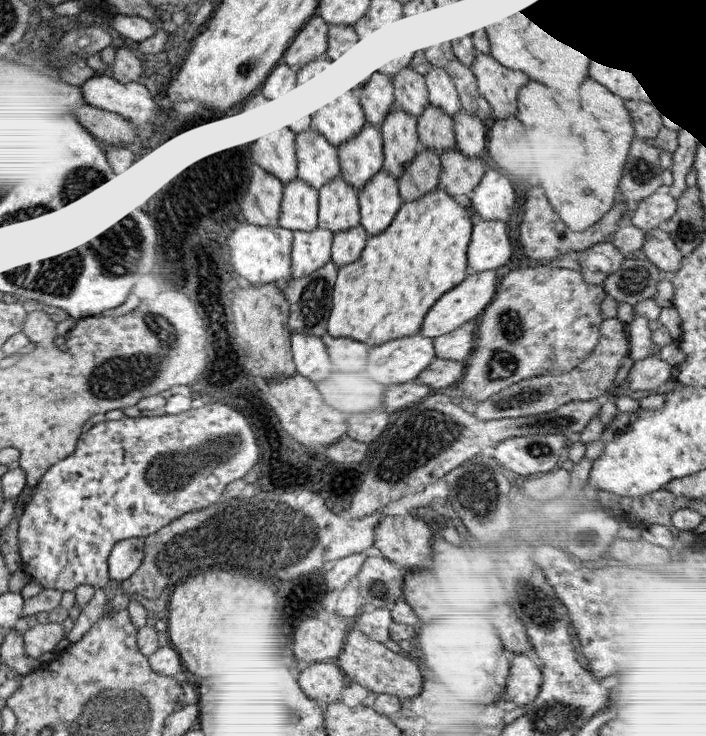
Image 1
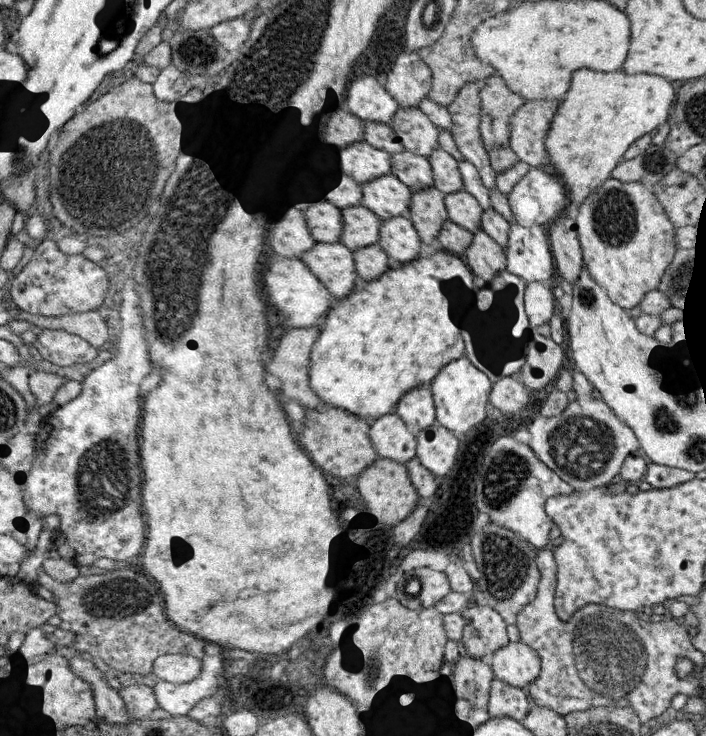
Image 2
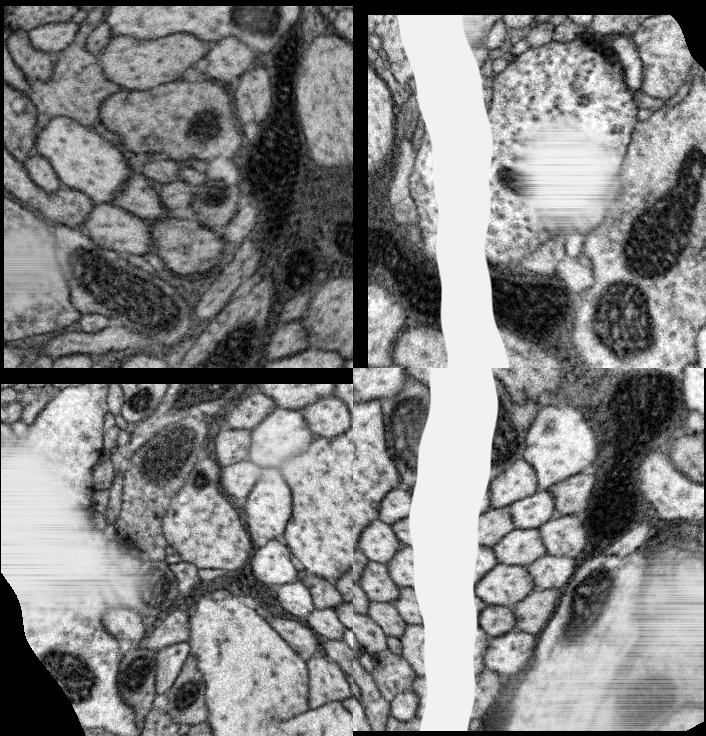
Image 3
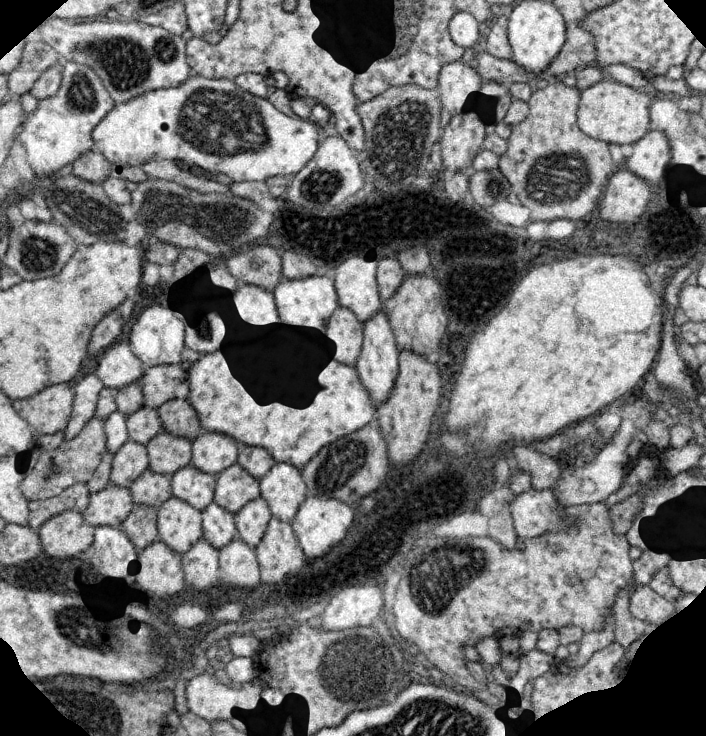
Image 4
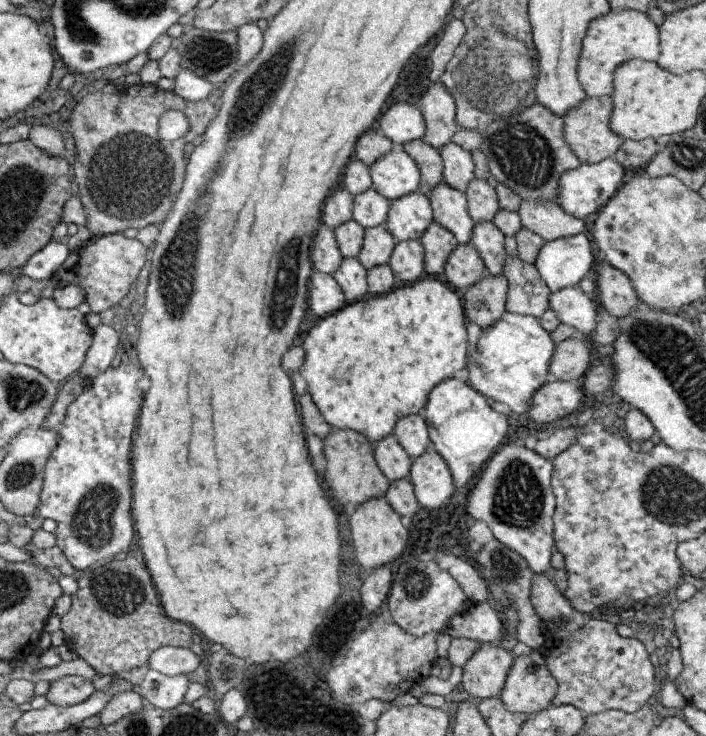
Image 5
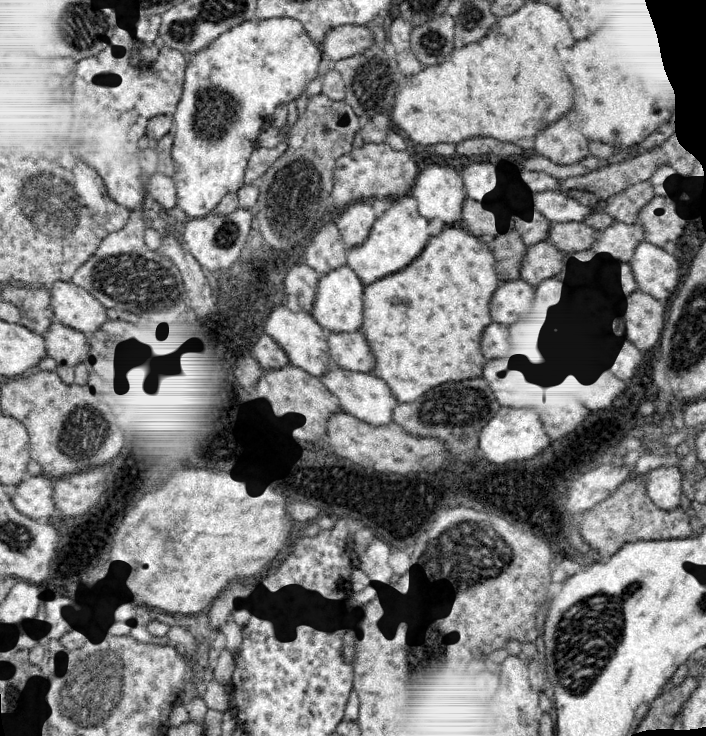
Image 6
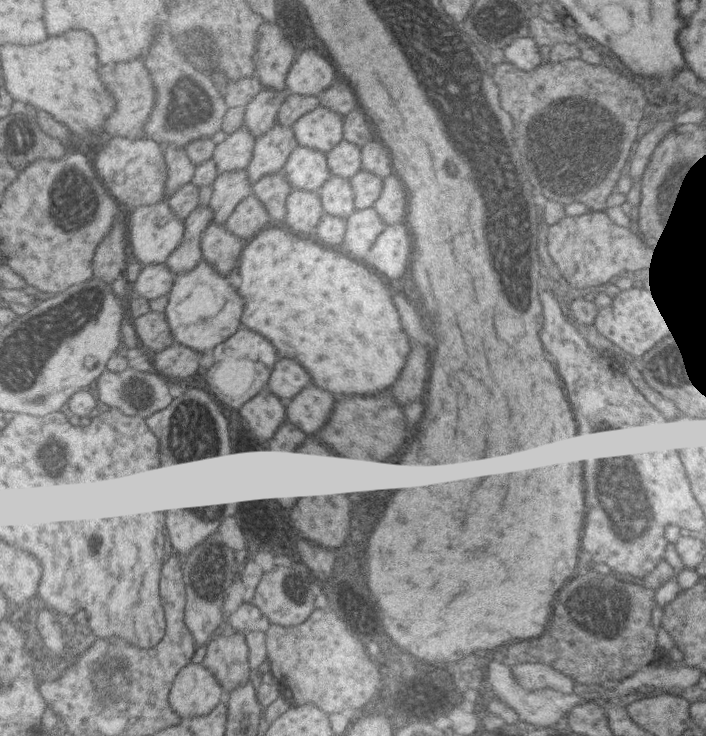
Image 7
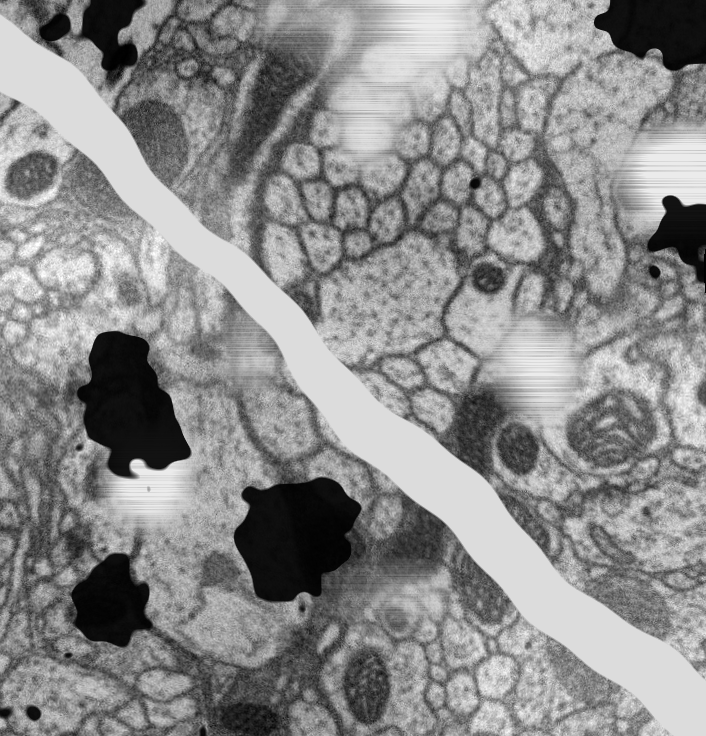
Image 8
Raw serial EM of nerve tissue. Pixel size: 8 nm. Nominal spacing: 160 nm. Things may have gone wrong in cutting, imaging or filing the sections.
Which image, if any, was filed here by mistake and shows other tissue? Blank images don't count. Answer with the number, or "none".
none

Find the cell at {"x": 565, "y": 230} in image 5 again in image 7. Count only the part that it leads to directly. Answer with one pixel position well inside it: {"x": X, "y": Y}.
{"x": 179, "y": 172}

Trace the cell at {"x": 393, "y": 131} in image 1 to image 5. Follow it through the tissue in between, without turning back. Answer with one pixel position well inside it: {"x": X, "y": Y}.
{"x": 437, "y": 242}

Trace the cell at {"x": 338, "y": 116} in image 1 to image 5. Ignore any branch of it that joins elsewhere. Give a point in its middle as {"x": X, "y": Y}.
{"x": 393, "y": 175}

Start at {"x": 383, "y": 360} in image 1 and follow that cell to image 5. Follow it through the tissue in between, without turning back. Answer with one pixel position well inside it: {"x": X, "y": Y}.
{"x": 461, "y": 428}

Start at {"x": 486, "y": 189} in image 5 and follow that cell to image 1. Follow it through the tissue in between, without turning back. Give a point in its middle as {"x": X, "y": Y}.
{"x": 410, "y": 90}

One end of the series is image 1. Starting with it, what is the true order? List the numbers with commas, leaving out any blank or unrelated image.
1, 3, 6, 4, 8, 2, 7, 5

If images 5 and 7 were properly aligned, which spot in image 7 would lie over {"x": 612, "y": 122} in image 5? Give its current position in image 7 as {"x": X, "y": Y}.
{"x": 85, "y": 94}

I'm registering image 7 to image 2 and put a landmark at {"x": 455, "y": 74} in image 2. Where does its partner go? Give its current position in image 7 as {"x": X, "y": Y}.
{"x": 228, "y": 31}

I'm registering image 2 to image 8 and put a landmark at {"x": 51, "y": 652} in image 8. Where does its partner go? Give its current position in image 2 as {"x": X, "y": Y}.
{"x": 71, "y": 646}

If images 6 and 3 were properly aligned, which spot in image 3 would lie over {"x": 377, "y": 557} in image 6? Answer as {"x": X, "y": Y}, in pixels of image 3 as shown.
{"x": 558, "y": 254}

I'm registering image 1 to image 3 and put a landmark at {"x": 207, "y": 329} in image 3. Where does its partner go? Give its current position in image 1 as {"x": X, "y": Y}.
{"x": 440, "y": 476}

